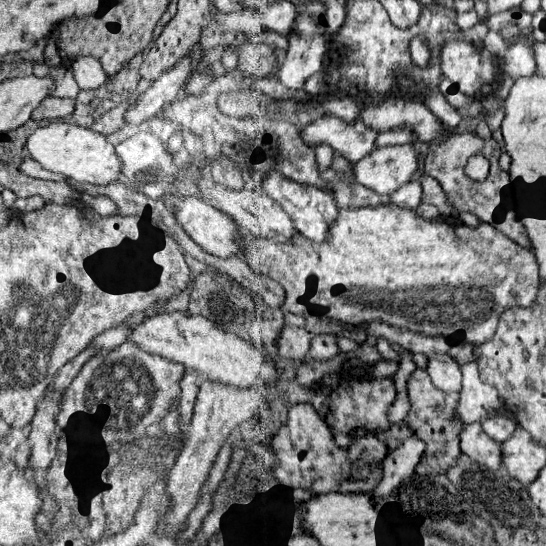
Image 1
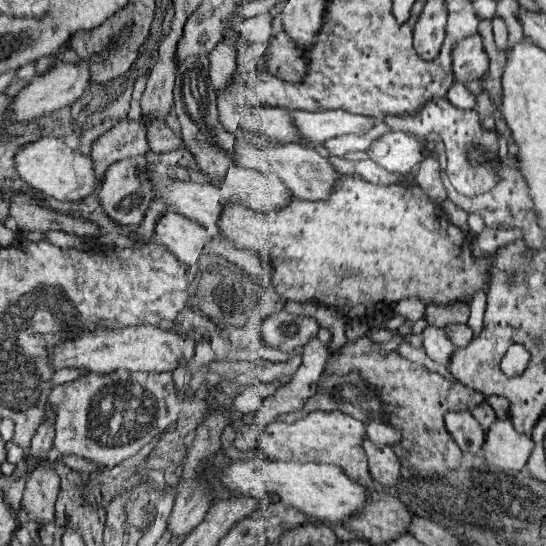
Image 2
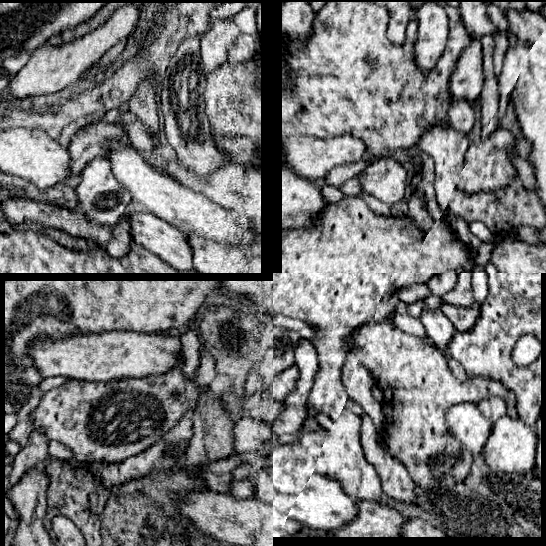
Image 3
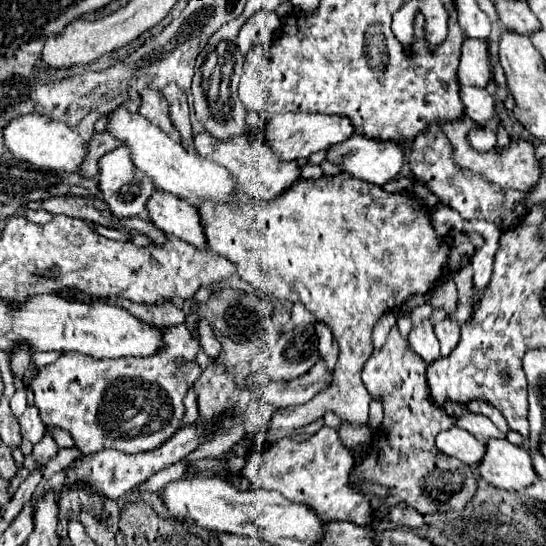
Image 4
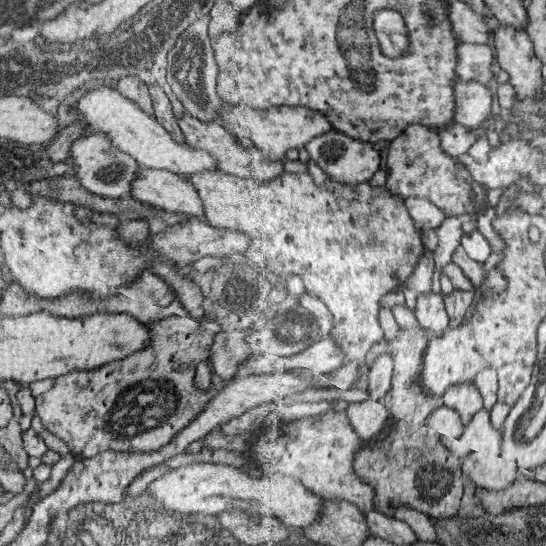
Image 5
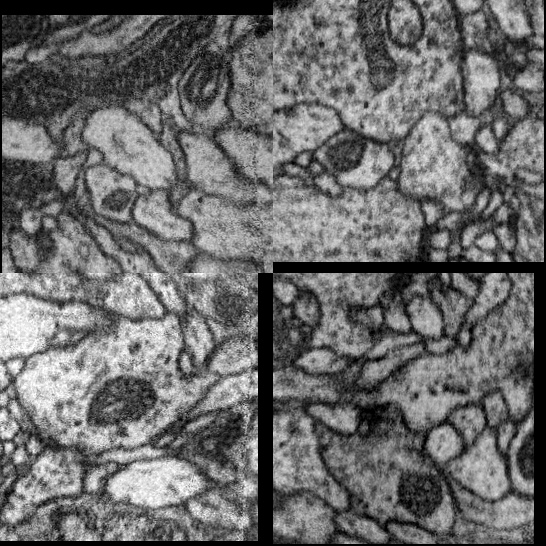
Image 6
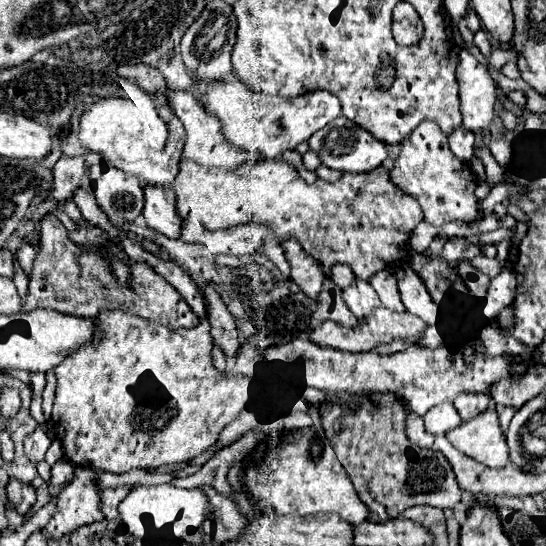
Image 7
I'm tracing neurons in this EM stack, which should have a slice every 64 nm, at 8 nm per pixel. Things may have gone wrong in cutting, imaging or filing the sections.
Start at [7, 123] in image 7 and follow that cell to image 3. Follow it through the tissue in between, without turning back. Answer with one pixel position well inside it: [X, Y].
[28, 153]

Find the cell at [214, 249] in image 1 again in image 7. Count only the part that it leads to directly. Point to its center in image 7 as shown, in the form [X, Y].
[161, 215]

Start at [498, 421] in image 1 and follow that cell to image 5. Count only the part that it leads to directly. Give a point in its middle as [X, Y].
[467, 400]

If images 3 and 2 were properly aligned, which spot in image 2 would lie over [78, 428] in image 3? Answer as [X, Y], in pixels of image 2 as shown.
[81, 431]

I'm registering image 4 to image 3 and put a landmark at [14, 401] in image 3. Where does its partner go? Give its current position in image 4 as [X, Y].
[22, 378]

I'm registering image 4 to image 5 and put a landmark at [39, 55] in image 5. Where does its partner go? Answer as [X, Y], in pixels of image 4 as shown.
[50, 69]

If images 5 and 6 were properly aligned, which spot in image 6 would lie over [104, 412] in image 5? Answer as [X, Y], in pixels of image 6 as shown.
[81, 400]

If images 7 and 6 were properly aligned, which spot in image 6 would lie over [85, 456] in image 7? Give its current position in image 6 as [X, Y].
[55, 438]

